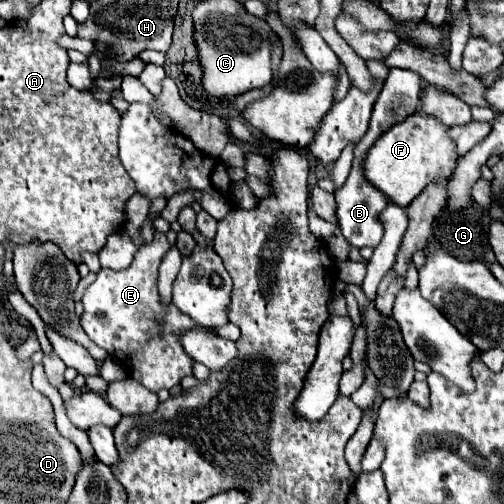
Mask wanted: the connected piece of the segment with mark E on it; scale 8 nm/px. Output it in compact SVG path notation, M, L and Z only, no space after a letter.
M156 232L152 244L140 246L130 268L120 272L106 268L100 270L96 280L84 290L82 296L84 314L80 318L80 324L84 332L94 344L104 348L110 356L118 358L126 366L130 378L152 392L158 392L162 388L170 390L172 386L180 384L184 376L192 374L192 358L180 346L178 334L188 328L196 328L198 324L186 314L178 312L178 308L174 308L172 304L162 306L156 288L158 268L170 248L172 244L168 242L166 234Z

